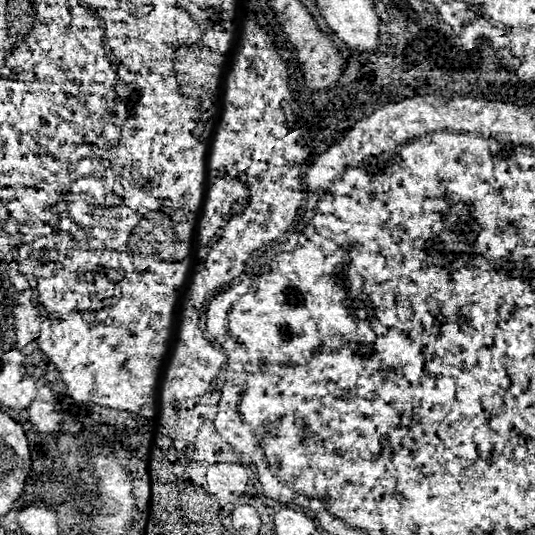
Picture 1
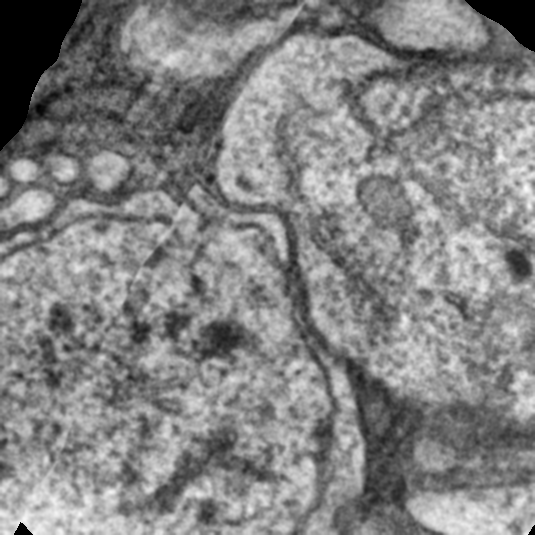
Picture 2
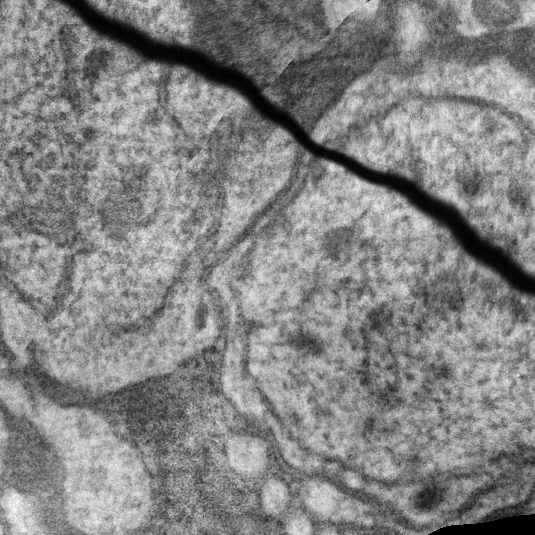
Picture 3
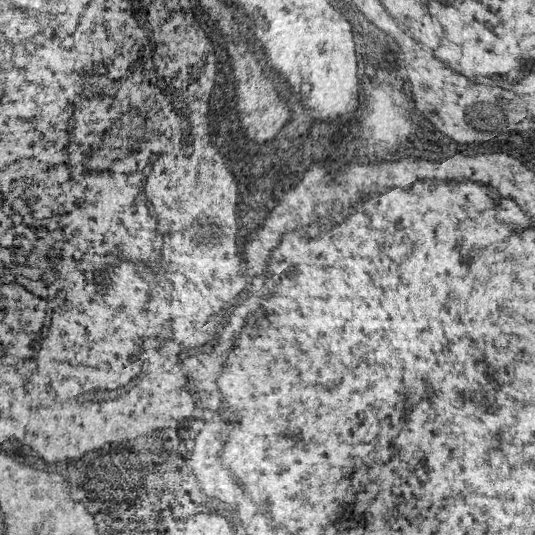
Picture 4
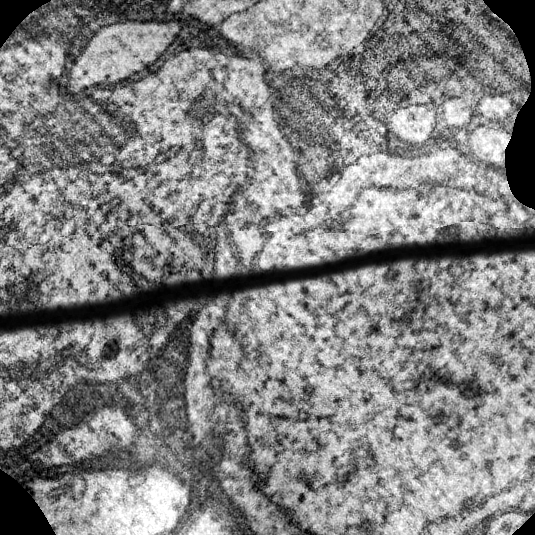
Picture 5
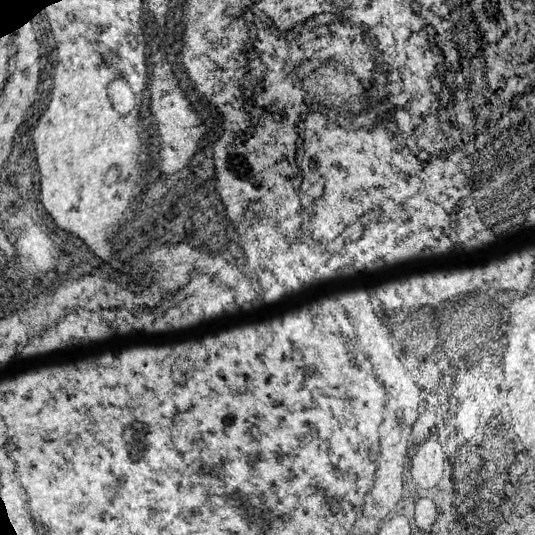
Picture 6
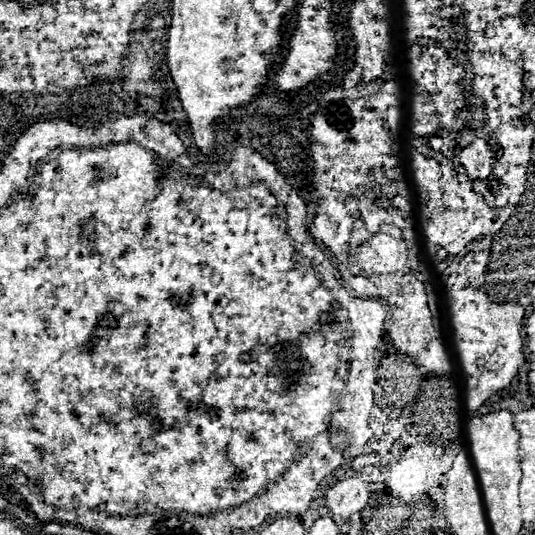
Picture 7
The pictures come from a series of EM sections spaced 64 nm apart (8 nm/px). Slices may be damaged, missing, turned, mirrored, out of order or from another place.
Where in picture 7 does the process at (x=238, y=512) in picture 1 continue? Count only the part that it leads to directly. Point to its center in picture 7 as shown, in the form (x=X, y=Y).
(x=324, y=532)

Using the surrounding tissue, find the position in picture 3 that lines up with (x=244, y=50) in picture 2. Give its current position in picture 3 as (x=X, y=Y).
(x=65, y=412)

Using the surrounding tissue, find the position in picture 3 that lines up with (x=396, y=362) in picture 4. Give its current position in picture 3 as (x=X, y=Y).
(x=416, y=256)

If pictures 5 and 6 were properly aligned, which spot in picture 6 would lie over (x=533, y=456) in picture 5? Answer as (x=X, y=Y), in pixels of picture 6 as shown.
(x=42, y=523)

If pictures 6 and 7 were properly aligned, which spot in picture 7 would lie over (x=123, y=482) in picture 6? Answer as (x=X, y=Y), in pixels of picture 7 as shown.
(x=63, y=366)

